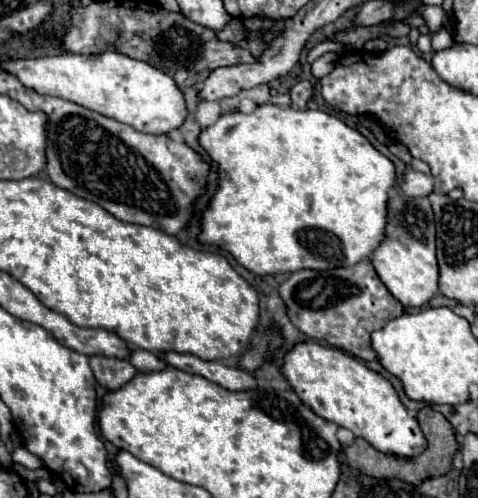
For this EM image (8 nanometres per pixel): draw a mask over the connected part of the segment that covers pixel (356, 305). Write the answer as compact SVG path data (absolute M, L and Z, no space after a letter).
M370 260L324 272L298 270L280 286L280 296L288 308L292 324L300 332L310 334L308 338L324 340L360 360L378 360L378 354L370 344L370 334L384 328L392 318L404 314L402 304L382 284Z

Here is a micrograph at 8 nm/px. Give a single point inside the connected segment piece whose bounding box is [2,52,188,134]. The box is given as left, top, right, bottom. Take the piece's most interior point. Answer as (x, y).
(133, 92)

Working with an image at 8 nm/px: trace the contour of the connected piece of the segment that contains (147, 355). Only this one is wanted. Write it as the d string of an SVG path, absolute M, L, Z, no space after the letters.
M134 350L132 354L130 354L130 360L128 360L138 372L158 372L158 370L164 370L164 368L168 368L168 364L162 360L162 358L158 358L156 354L152 354L152 352L146 352L146 350Z

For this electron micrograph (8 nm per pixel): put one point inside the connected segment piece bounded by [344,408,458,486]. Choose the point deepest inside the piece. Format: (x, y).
(436, 460)

